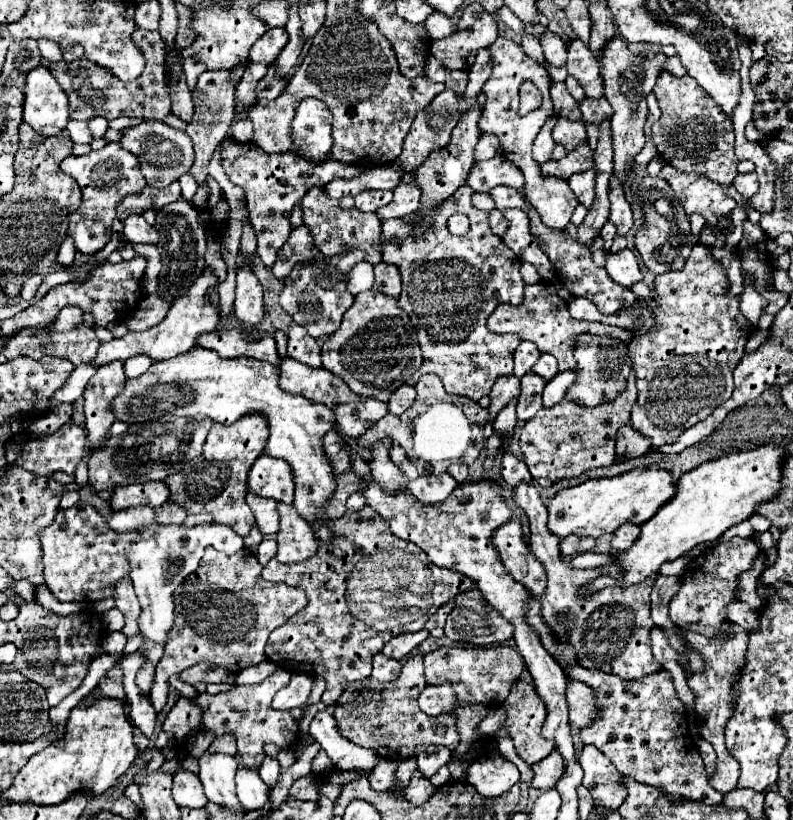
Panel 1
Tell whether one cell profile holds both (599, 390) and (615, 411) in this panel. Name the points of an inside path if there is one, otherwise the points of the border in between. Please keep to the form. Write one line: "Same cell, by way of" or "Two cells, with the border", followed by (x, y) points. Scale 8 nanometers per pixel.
Two cells, with the border (575, 404), (589, 409), (597, 408), (602, 404), (608, 404), (608, 402), (617, 400), (617, 397), (625, 392), (625, 389), (628, 388), (628, 382)

